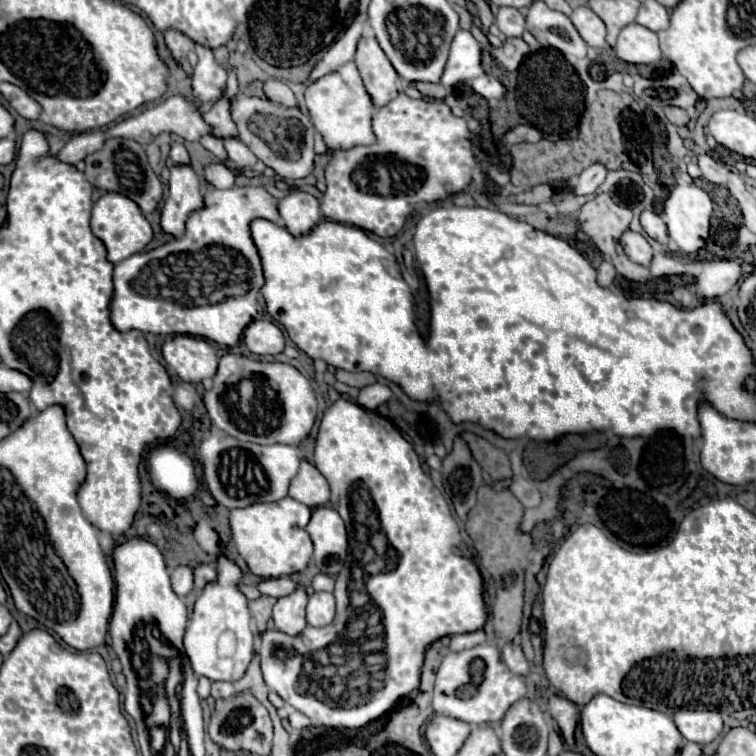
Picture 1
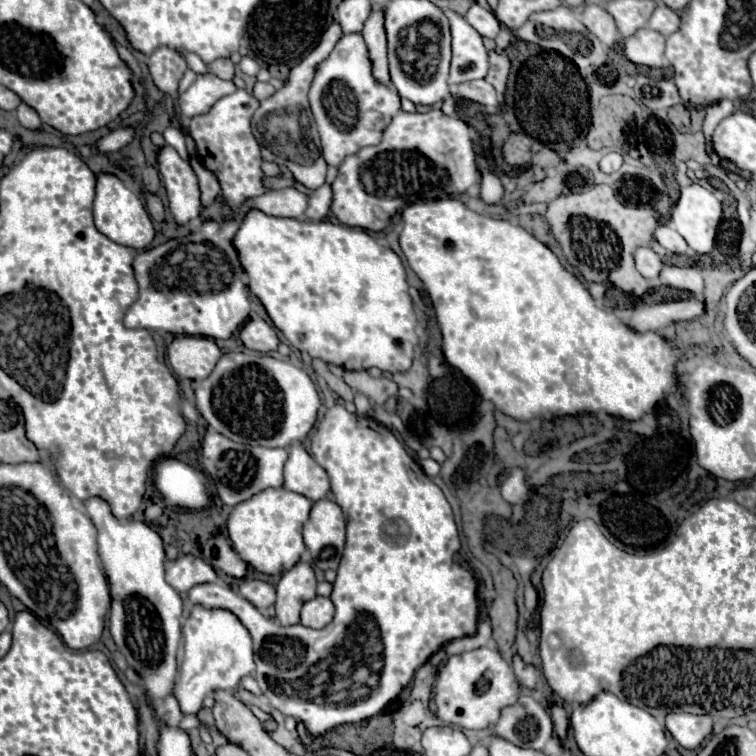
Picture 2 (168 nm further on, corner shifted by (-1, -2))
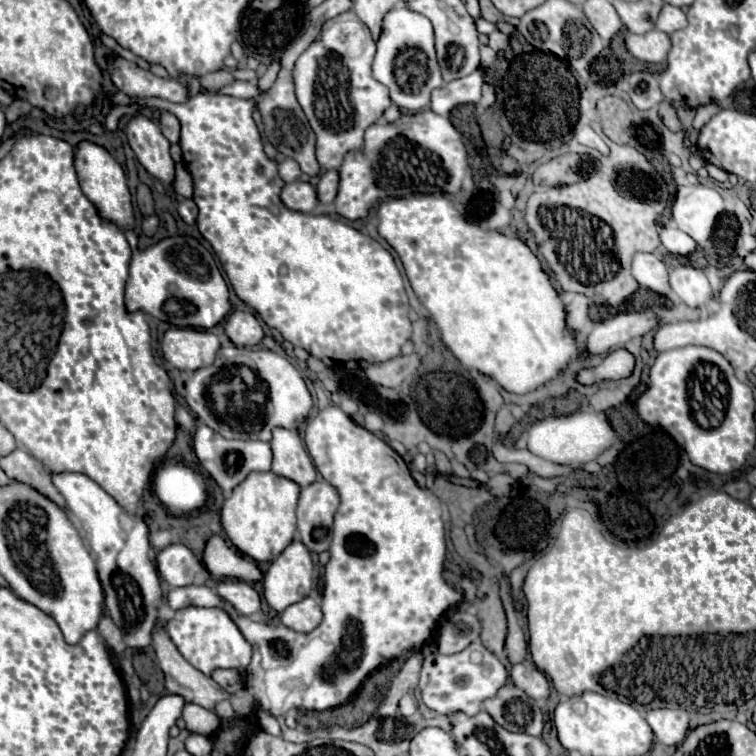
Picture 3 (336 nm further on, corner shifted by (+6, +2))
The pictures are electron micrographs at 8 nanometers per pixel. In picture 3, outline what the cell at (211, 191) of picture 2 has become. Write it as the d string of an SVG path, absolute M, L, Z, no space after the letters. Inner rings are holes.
M181 200L177 212L179 212L179 216L181 216L183 222L195 224L195 218L197 218L197 206L195 206L193 200Z

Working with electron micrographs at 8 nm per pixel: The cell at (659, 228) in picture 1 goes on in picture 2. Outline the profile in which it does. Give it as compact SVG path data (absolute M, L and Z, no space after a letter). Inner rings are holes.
M660 224L660 226L656 228L654 236L656 236L656 240L660 242L660 246L664 246L666 250L670 250L670 252L674 252L674 254L686 254L686 250L688 250L688 246L684 244L684 238L682 238L678 232L674 232L672 228L664 226L664 224Z

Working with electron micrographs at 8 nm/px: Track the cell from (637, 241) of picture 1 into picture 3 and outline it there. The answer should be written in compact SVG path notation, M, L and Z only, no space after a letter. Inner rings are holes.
M639 252L633 258L633 278L639 282L641 288L653 290L661 296L669 296L671 292L667 266L655 254Z

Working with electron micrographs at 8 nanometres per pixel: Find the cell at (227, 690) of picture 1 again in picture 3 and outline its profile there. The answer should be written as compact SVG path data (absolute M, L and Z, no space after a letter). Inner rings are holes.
M187 704L183 708L183 720L185 720L185 730L187 732L203 734L203 736L213 734L221 724L221 720L211 710L205 710L197 704Z

